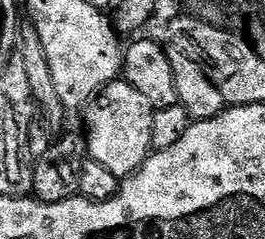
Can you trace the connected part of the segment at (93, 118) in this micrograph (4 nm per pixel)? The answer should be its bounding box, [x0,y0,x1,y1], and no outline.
[84,80,154,180]

